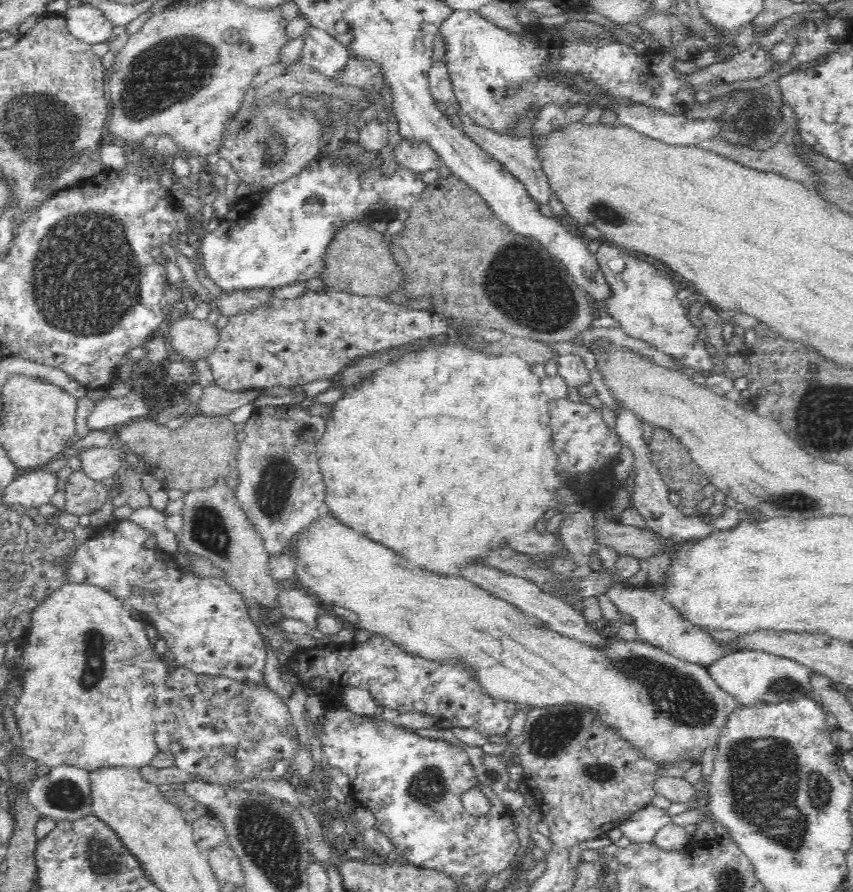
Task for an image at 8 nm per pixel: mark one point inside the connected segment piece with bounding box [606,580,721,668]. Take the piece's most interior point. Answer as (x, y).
(657, 621)

